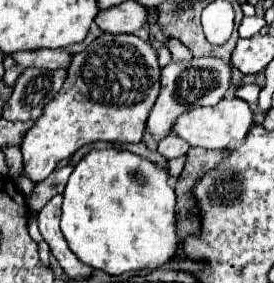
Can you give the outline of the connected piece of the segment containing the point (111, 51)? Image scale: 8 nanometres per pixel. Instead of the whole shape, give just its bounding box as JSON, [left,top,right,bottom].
[20,33,160,183]

